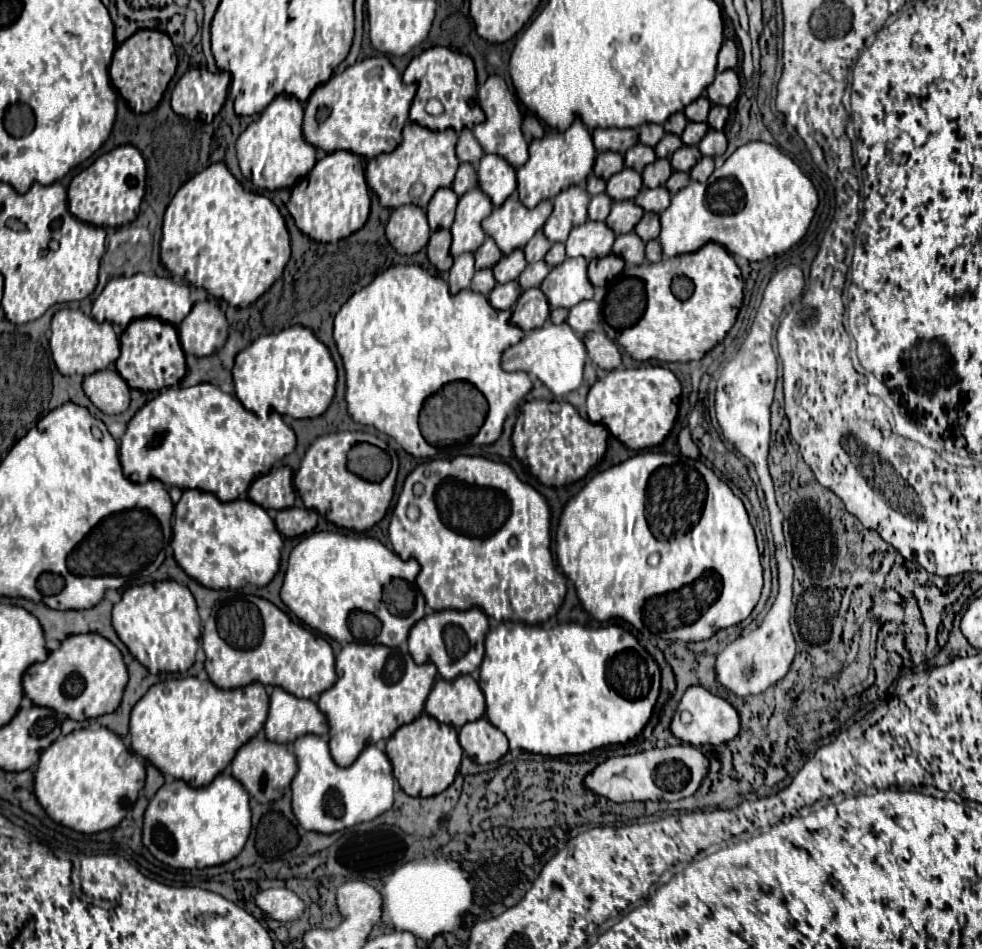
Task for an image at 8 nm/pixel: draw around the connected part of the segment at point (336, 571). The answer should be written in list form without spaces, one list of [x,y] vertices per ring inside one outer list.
[[[314,532],[302,538],[292,550],[280,598],[300,622],[330,636],[332,640],[338,640],[340,644],[346,644],[354,642],[354,636],[346,624],[348,614],[352,610],[362,610],[376,616],[382,588],[394,578],[414,582],[418,572],[420,564],[414,558],[404,562],[374,538],[350,538],[336,532]]]

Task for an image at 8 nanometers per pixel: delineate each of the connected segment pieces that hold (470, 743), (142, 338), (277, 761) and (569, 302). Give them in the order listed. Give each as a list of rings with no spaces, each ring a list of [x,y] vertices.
[[[486,718],[464,724],[458,740],[464,752],[478,764],[496,762],[508,752],[508,738]]]
[[[156,318],[134,320],[120,334],[120,358],[116,360],[116,370],[124,376],[126,384],[136,390],[164,390],[178,384],[186,372],[184,352],[180,348],[178,332],[172,324],[164,324]]]
[[[260,732],[236,752],[232,760],[232,776],[240,780],[240,784],[254,800],[258,800],[260,804],[268,804],[280,800],[282,792],[290,788],[292,776],[296,776],[296,758],[284,744],[274,744],[266,740],[264,732]]]
[[[566,258],[564,264],[550,270],[540,290],[546,294],[552,308],[572,308],[582,300],[594,298],[594,286],[588,280],[588,262],[578,258]]]

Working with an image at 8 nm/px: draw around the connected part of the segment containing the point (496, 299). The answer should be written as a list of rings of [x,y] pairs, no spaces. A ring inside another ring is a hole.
[[[516,280],[508,282],[508,284],[496,284],[496,288],[488,294],[488,300],[496,310],[510,310],[510,308],[514,308],[520,292],[522,292],[522,288]]]

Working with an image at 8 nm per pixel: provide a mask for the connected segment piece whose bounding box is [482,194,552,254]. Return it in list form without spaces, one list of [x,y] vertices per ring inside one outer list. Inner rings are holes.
[[[512,194],[500,208],[494,208],[492,214],[482,220],[482,228],[496,240],[502,254],[510,254],[512,250],[526,246],[526,242],[544,226],[550,212],[550,200],[544,200],[530,210],[520,204],[516,194]]]

